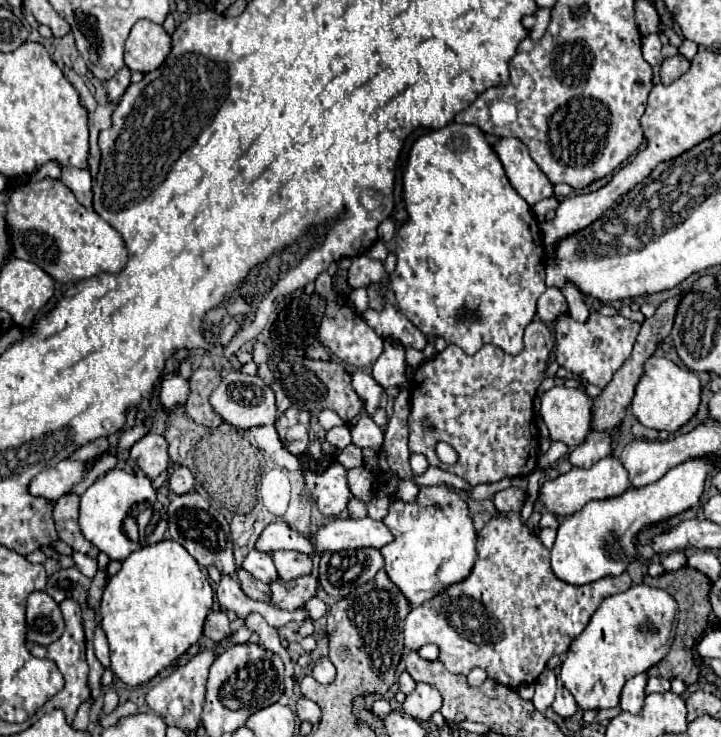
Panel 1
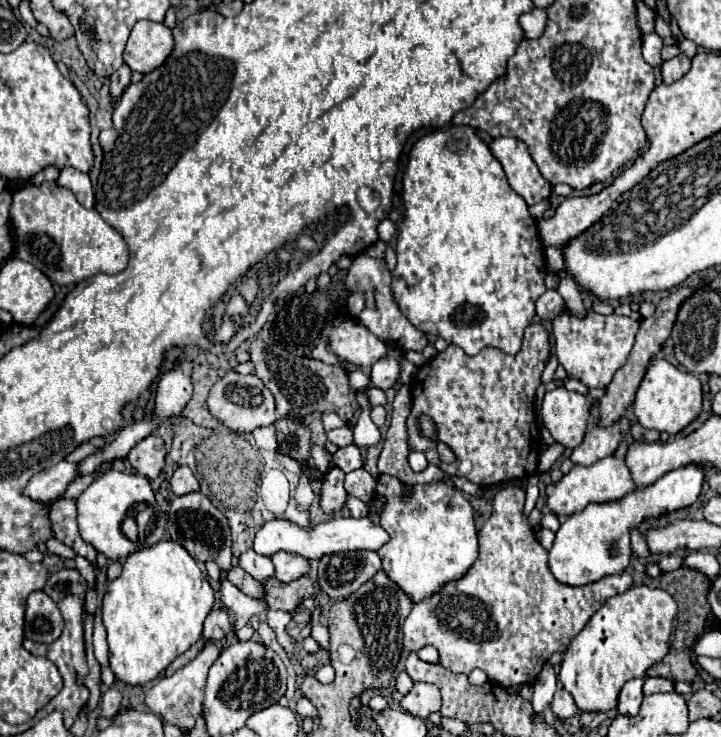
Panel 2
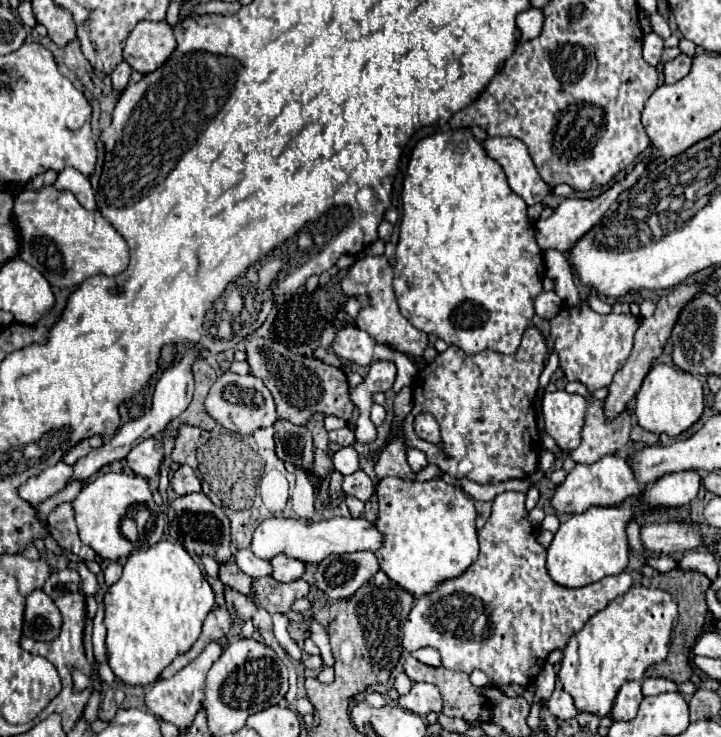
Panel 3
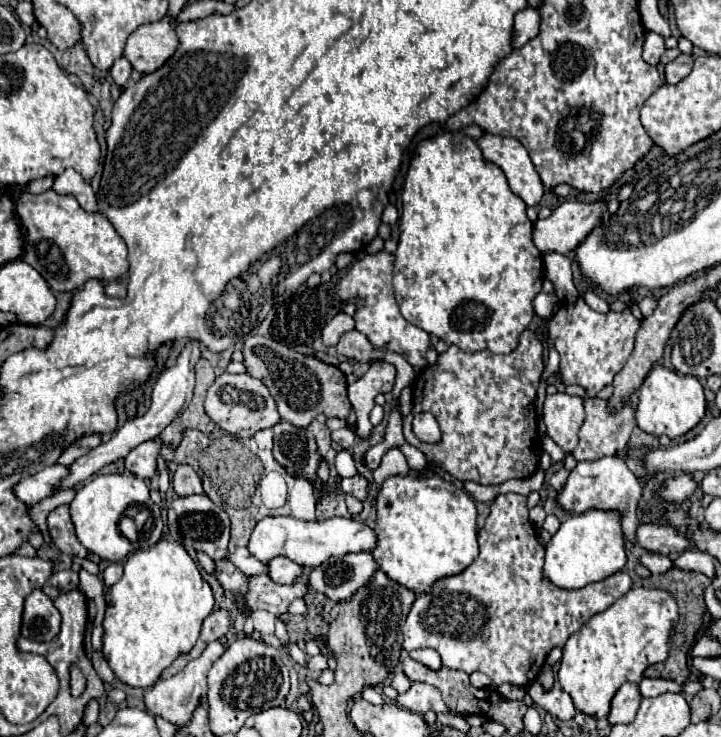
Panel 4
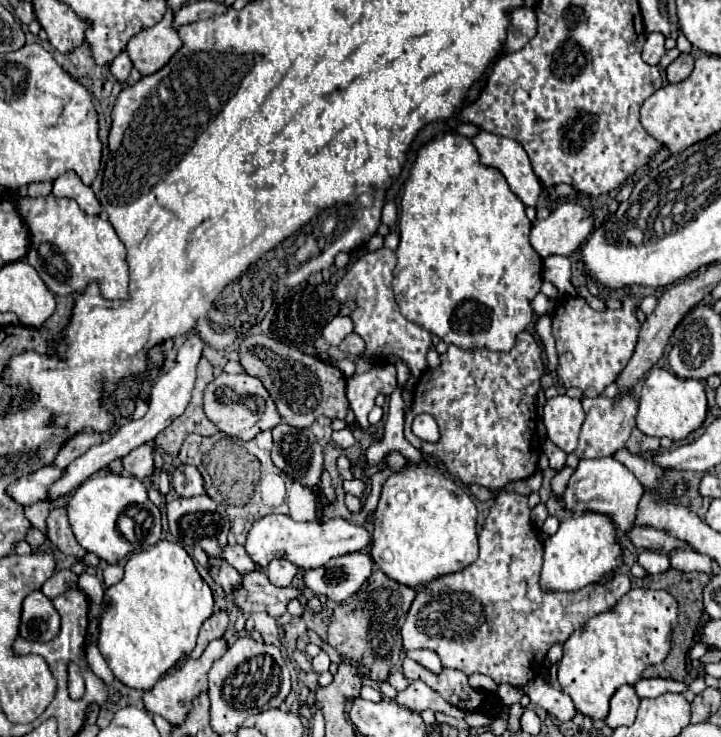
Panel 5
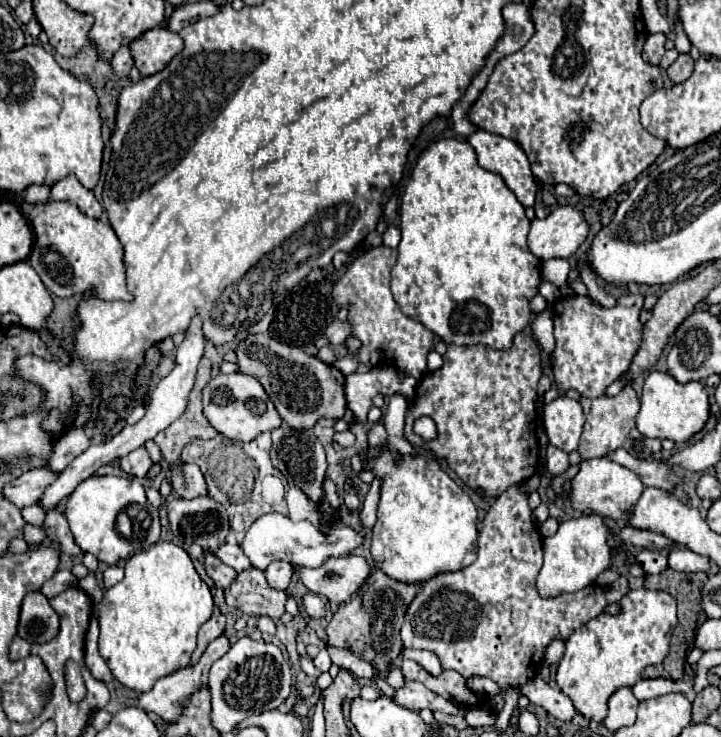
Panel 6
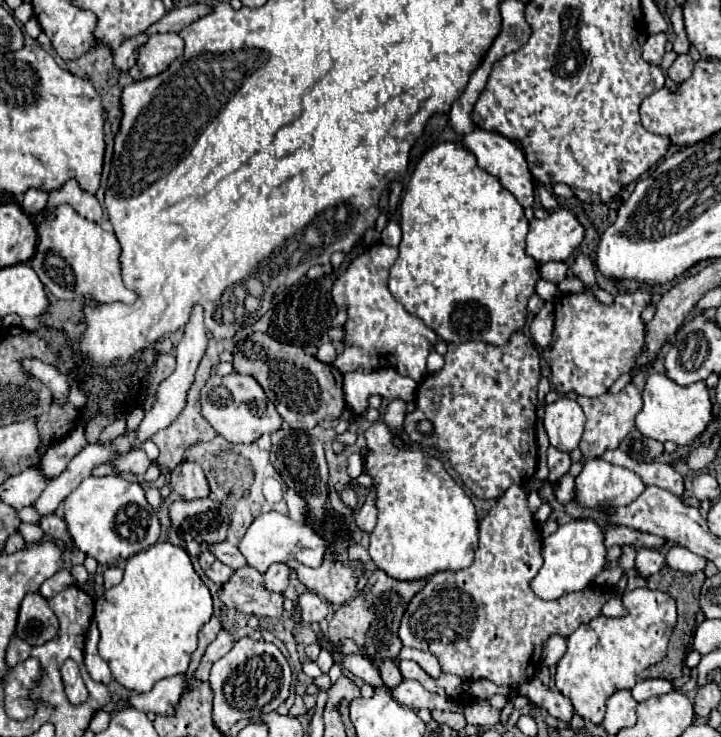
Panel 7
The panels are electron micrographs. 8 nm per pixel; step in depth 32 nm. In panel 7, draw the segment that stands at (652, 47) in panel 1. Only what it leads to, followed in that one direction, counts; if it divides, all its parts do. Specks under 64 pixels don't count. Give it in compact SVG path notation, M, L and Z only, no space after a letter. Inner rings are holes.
M654 34L646 40L644 44L644 60L658 66L662 56L664 56L664 44L666 44L666 34Z

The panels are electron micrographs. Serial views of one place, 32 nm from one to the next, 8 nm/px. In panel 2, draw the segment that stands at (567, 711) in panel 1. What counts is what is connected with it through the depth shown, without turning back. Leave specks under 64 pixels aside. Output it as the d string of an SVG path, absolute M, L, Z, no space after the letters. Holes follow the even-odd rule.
M558 688L558 690L556 690L556 694L554 694L552 702L550 702L550 708L552 708L552 712L554 712L558 718L562 718L562 720L572 718L572 716L578 712L578 708L576 708L576 704L574 704L574 698L572 698L564 688Z

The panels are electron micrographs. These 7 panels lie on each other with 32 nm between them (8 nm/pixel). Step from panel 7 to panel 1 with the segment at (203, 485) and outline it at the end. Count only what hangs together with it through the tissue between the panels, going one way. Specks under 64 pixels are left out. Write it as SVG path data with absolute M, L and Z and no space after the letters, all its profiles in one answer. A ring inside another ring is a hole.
M180 466L170 476L168 486L170 486L170 490L174 494L186 494L186 492L190 492L196 486L196 478L194 478L194 474L186 466Z

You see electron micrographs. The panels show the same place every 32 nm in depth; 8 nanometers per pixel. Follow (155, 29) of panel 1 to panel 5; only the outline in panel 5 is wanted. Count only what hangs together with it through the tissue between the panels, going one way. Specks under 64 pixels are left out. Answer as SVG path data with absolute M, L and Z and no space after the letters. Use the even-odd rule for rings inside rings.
M172 10L152 28L138 32L126 46L134 68L142 76L150 76L166 66L166 62L182 48L182 40L176 30L172 30Z

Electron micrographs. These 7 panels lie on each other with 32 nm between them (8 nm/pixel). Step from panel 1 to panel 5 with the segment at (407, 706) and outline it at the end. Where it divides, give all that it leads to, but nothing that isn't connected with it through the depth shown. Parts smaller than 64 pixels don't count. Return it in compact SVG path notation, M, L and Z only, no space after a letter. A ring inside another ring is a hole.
M410 682L406 690L398 692L394 698L400 706L414 710L414 712L422 712L426 708L434 710L434 712L444 712L448 716L458 716L462 718L466 712L448 704L438 692L434 692L432 688L428 688L424 682Z

